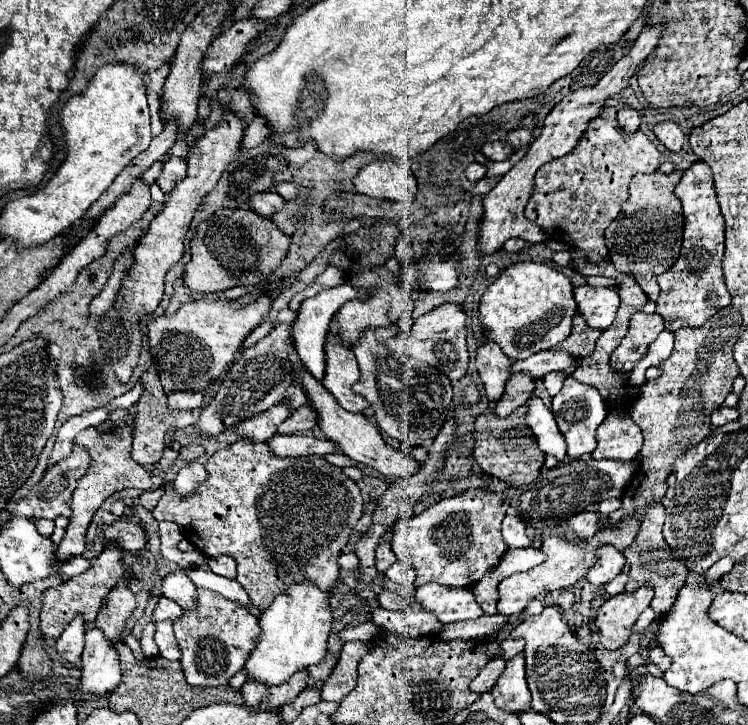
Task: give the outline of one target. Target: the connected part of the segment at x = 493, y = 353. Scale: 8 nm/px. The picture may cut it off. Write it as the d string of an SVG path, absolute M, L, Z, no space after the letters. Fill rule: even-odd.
M482 340L478 354L476 354L476 368L478 368L480 380L484 384L486 396L492 404L502 398L506 380L512 374L510 364L512 364L512 360L504 356L504 352L498 348L498 344Z

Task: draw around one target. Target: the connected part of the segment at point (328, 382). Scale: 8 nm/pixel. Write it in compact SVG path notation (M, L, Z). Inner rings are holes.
M328 334L326 338L326 374L322 384L326 390L340 402L344 410L362 412L370 406L364 396L358 396L352 390L352 384L360 380L358 362L350 348L346 348L338 336Z

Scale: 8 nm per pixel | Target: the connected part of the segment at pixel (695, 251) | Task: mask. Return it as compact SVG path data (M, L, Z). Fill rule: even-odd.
M704 162L692 164L674 190L684 208L684 240L678 262L658 276L660 298L656 312L664 318L666 330L676 332L686 326L702 326L718 310L730 304L730 292L722 276L724 218L714 192L714 178Z

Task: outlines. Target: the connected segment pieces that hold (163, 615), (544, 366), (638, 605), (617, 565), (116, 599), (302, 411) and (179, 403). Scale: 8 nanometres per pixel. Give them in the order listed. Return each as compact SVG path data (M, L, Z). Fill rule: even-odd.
M160 598L158 600L158 604L156 604L156 610L154 610L154 620L156 622L160 622L160 620L176 620L176 618L180 618L182 616L182 608L176 604L176 602L172 602L172 600L168 600L168 598Z
M548 350L538 352L536 356L530 356L526 360L516 360L512 364L512 372L530 372L534 378L544 378L548 372L574 372L576 358L562 350Z
M644 586L634 594L618 594L606 600L594 618L600 632L600 642L606 650L622 648L630 638L630 628L636 624L638 616L650 606L654 590Z
M604 546L598 552L598 562L590 568L586 580L590 584L604 586L604 584L608 584L612 578L616 578L622 572L622 566L624 564L626 564L626 560L624 560L624 554L622 552L618 552L616 548Z
M118 584L106 598L102 610L96 618L96 628L100 628L110 640L120 640L124 622L134 610L134 594L128 590L128 584Z
M306 404L294 410L292 416L278 426L278 434L300 434L312 430L316 424L318 424L318 414L310 404Z
M170 392L168 404L172 410L194 410L202 404L202 392Z

